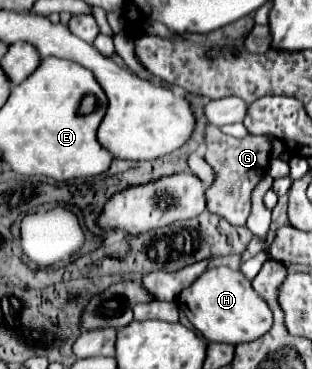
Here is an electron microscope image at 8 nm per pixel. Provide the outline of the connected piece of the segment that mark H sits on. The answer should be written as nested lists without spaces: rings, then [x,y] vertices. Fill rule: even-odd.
[[[216,266],[202,272],[202,276],[198,276],[198,280],[178,296],[178,306],[208,342],[226,342],[236,346],[256,340],[272,326],[268,304],[252,290],[250,280],[240,270],[230,270],[228,266]]]

